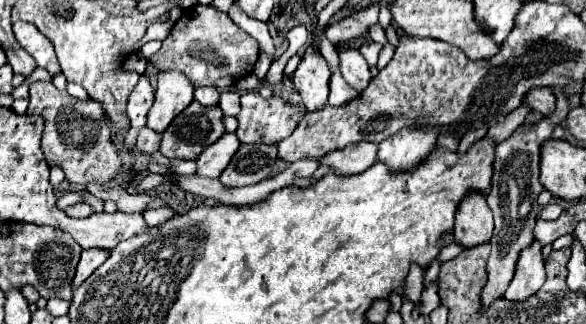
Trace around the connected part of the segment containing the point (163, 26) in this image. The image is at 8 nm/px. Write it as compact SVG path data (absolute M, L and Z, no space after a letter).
M154 22L154 24L150 24L148 30L146 30L146 34L144 34L144 38L136 44L136 48L140 50L140 46L146 44L146 42L150 42L150 40L164 40L170 34L170 28L172 28L170 22Z

